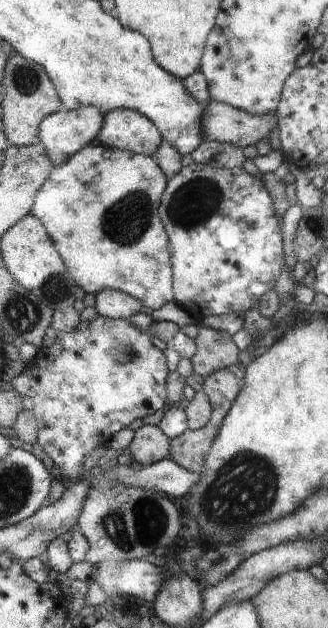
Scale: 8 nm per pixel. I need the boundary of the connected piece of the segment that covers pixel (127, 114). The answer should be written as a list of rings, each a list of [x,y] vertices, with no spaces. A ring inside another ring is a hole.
[[[134,109],[107,112],[98,143],[130,153],[154,156],[162,143],[162,134],[147,116]]]

